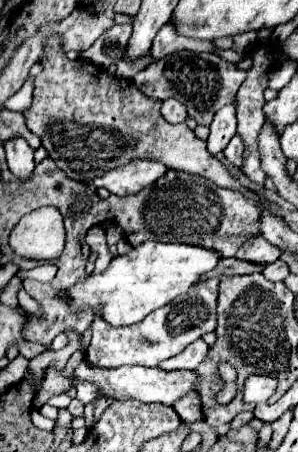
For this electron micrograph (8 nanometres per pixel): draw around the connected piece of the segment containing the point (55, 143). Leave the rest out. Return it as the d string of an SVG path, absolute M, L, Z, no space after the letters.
M48 36L46 44L44 44L44 56L40 60L42 64L42 72L38 76L34 76L34 92L32 92L32 104L28 110L24 110L24 118L26 118L26 126L32 134L36 134L42 142L42 146L46 148L48 156L72 178L72 180L80 180L80 182L90 182L96 176L102 176L104 172L124 166L132 160L156 160L162 162L166 168L174 168L174 170L184 170L188 174L198 174L204 176L208 180L212 180L218 186L226 186L226 188L236 188L246 192L246 196L250 196L252 200L264 204L266 208L272 206L272 202L264 200L262 196L246 190L240 186L240 182L236 178L230 176L230 172L206 150L206 142L198 140L194 136L194 132L186 126L186 124L168 124L166 120L162 120L160 116L160 104L156 104L154 100L148 100L134 84L132 80L124 80L124 78L112 78L106 74L106 70L96 68L94 64L82 62L82 60L68 60L66 54L61 52L60 36Z

